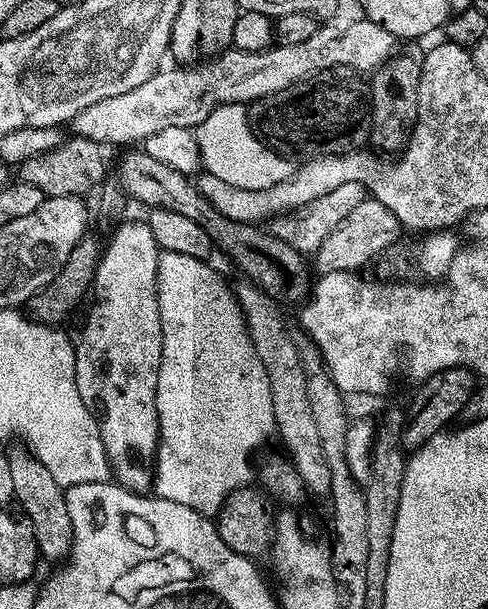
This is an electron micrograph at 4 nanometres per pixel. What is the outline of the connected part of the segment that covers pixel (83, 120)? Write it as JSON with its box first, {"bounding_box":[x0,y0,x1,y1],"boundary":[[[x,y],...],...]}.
{"bounding_box":[71,17,399,145],"boundary":[[[358,17],[354,23],[341,27],[336,31],[333,27],[318,26],[311,34],[298,38],[295,45],[270,45],[264,51],[239,51],[230,49],[222,51],[214,59],[206,59],[204,63],[192,65],[173,65],[170,71],[159,69],[143,85],[135,85],[131,93],[119,93],[119,97],[103,97],[103,101],[95,101],[95,105],[87,105],[71,120],[74,136],[90,139],[98,145],[105,143],[129,143],[125,145],[141,145],[151,133],[159,133],[159,129],[187,127],[195,129],[217,107],[228,103],[248,105],[257,99],[267,97],[271,93],[279,93],[291,85],[301,83],[305,79],[314,78],[317,71],[332,72],[335,65],[351,65],[356,73],[372,73],[393,58],[398,50],[399,41],[387,29],[375,25],[364,17]]]}

